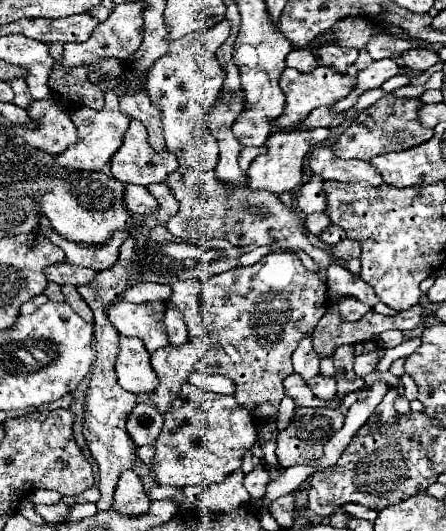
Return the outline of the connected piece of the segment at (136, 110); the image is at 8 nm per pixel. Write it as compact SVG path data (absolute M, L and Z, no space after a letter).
M145 77L133 95L121 97L121 111L127 113L131 119L139 119L149 131L151 147L155 147L155 151L163 151L165 141L163 141L163 127L161 127L161 111L143 93L143 85L145 85Z

